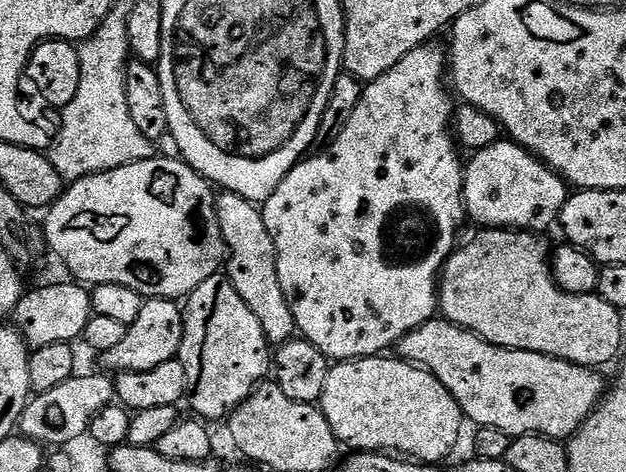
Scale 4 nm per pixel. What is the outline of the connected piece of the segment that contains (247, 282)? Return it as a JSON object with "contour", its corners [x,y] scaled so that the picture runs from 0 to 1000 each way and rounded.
{"contour":[[[356,405],[348,411],[343,445],[363,542],[361,585],[369,589],[372,608],[379,608],[379,625],[391,633],[391,650],[411,667],[411,684],[417,684],[417,701],[423,701],[428,725],[439,735],[455,729],[473,712],[474,699],[455,617],[449,617],[449,591],[442,591],[439,517],[423,481],[415,436],[385,413]]]}

